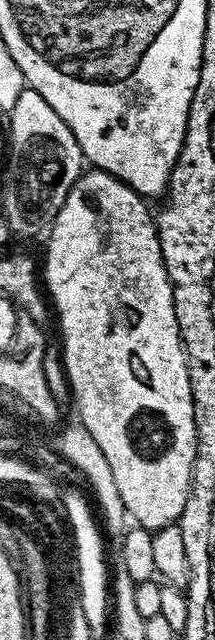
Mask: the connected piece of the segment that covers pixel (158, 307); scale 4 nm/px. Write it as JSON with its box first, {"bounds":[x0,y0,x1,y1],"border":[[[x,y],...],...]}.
{"bounds":[42,168,198,532],"border":[[[88,168],[80,175],[80,179],[70,188],[56,221],[47,231],[48,255],[42,260],[42,282],[52,293],[56,301],[56,310],[60,313],[60,334],[64,337],[64,370],[68,373],[68,382],[72,385],[72,394],[76,397],[76,406],[80,409],[79,425],[85,426],[98,440],[98,448],[102,448],[102,456],[106,456],[106,464],[110,464],[110,472],[114,472],[114,484],[118,484],[118,496],[122,496],[122,504],[133,519],[136,518],[141,527],[153,532],[163,526],[179,523],[180,514],[186,508],[188,493],[192,491],[192,469],[198,453],[198,424],[194,420],[194,404],[192,403],[192,376],[188,364],[188,356],[184,353],[184,343],[180,341],[180,329],[174,308],[172,282],[168,279],[166,264],[160,247],[160,235],[154,221],[154,214],[148,211],[149,203],[134,189],[118,180],[105,170]]]}

